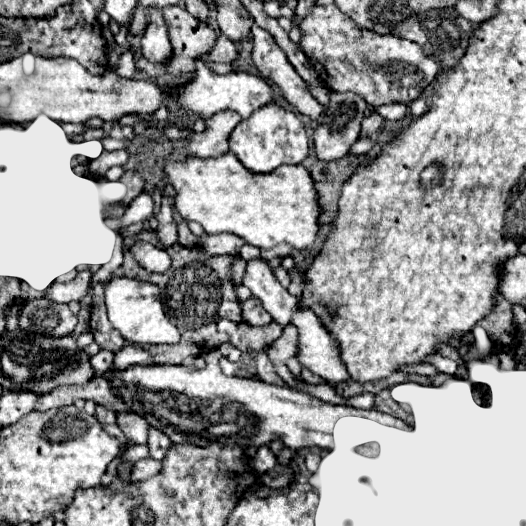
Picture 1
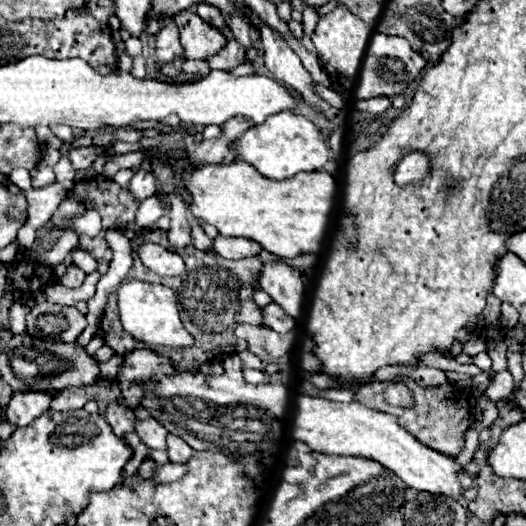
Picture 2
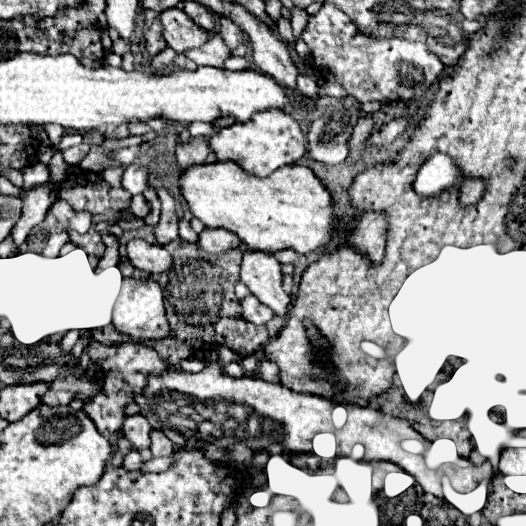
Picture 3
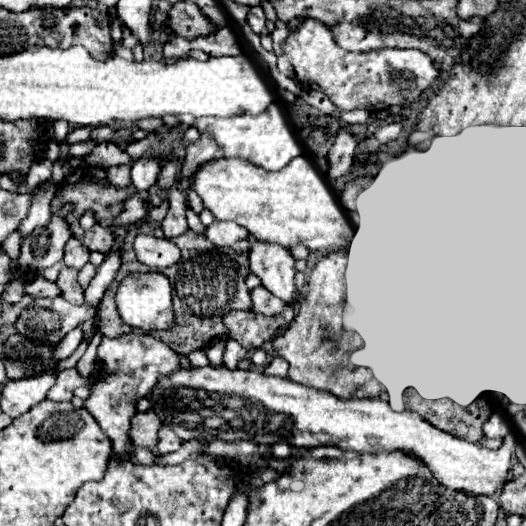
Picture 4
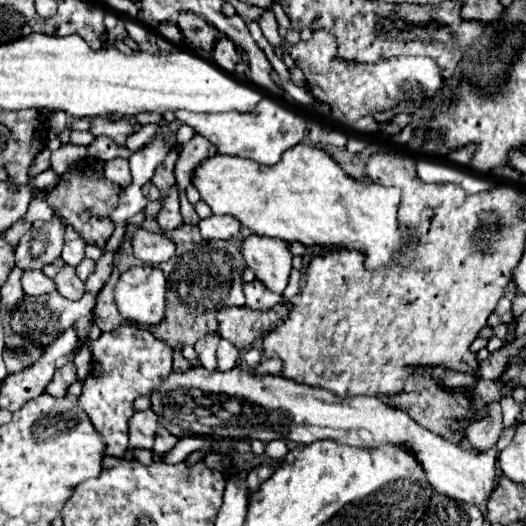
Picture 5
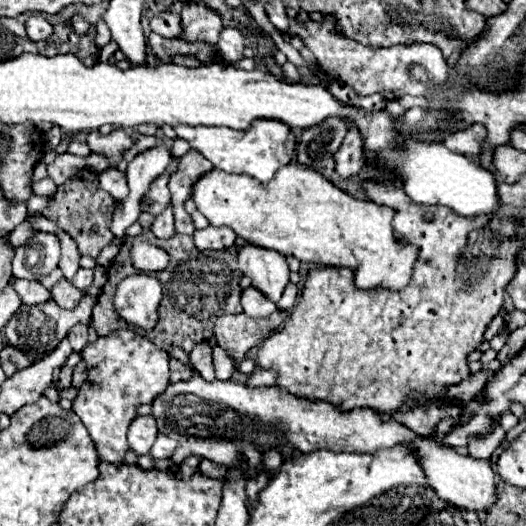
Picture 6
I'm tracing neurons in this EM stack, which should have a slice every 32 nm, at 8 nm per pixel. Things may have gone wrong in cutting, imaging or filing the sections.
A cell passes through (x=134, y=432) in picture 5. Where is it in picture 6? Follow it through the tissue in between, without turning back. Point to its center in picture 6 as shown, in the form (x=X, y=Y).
(x=143, y=433)

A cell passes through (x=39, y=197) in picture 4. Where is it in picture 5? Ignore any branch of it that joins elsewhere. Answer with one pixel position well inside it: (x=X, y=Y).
(x=39, y=211)

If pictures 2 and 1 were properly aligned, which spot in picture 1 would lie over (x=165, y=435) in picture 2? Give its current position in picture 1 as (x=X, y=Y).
(x=148, y=430)

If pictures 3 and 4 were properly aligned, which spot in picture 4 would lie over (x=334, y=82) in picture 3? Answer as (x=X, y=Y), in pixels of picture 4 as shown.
(x=316, y=94)

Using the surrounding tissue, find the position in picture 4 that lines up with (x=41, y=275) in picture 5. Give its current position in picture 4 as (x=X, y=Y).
(x=43, y=280)

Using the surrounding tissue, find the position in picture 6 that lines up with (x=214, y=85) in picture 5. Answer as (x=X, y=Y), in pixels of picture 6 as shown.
(x=209, y=98)

